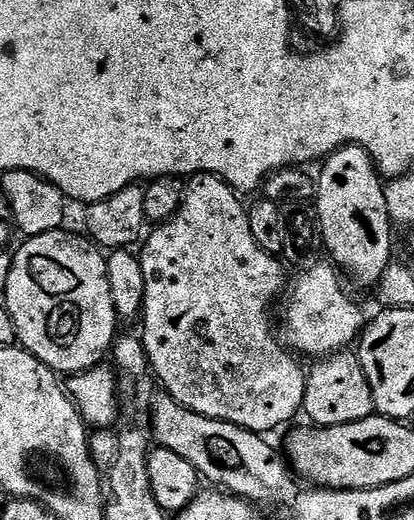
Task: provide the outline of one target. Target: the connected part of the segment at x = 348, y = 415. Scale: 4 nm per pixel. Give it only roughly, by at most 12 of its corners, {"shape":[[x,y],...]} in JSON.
{"shape":[[354,351],[307,372],[302,411],[332,428],[375,412]]}

